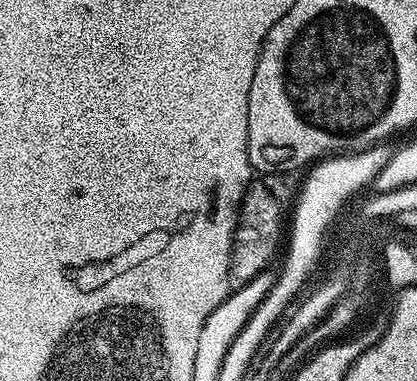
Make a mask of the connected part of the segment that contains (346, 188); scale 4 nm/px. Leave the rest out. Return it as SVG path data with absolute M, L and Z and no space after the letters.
M374 150L356 151L346 155L336 155L329 159L324 159L310 168L311 176L307 179L307 184L303 187L303 192L299 195L299 204L295 207L295 220L289 223L289 239L291 235L291 248L287 251L287 260L279 271L278 281L275 283L275 289L262 300L265 309L269 305L276 303L280 297L288 296L290 293L296 293L300 288L300 280L306 280L308 270L312 268L313 261L316 258L316 247L319 247L320 231L323 231L324 224L332 216L332 212L339 206L340 200L348 195L348 192L355 191L363 180L368 176L374 175L375 171L381 173L381 169L387 163L387 155L375 156Z

